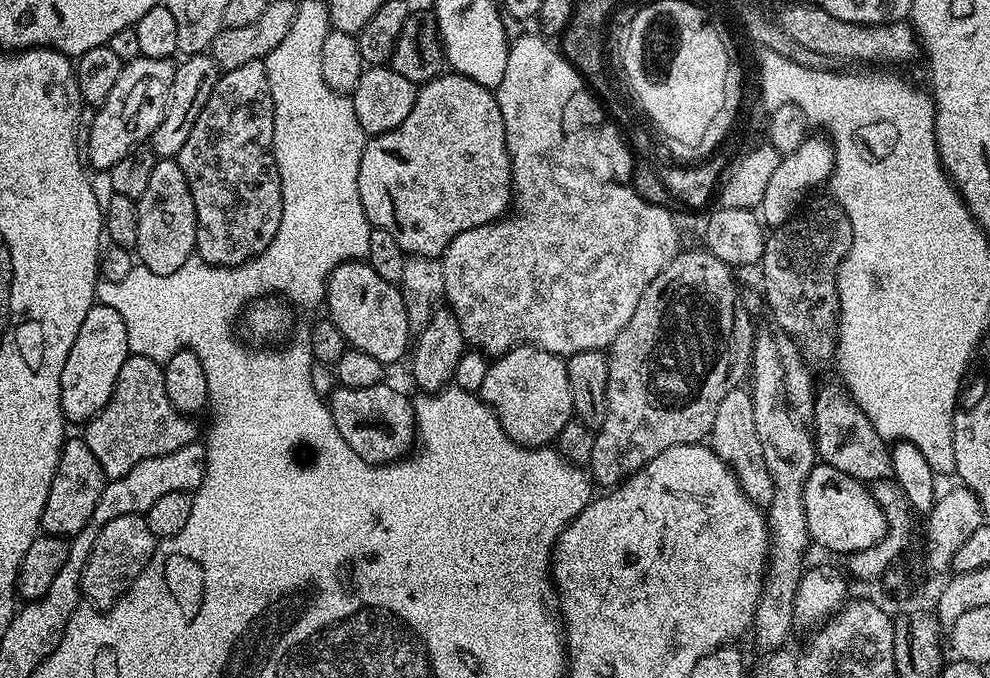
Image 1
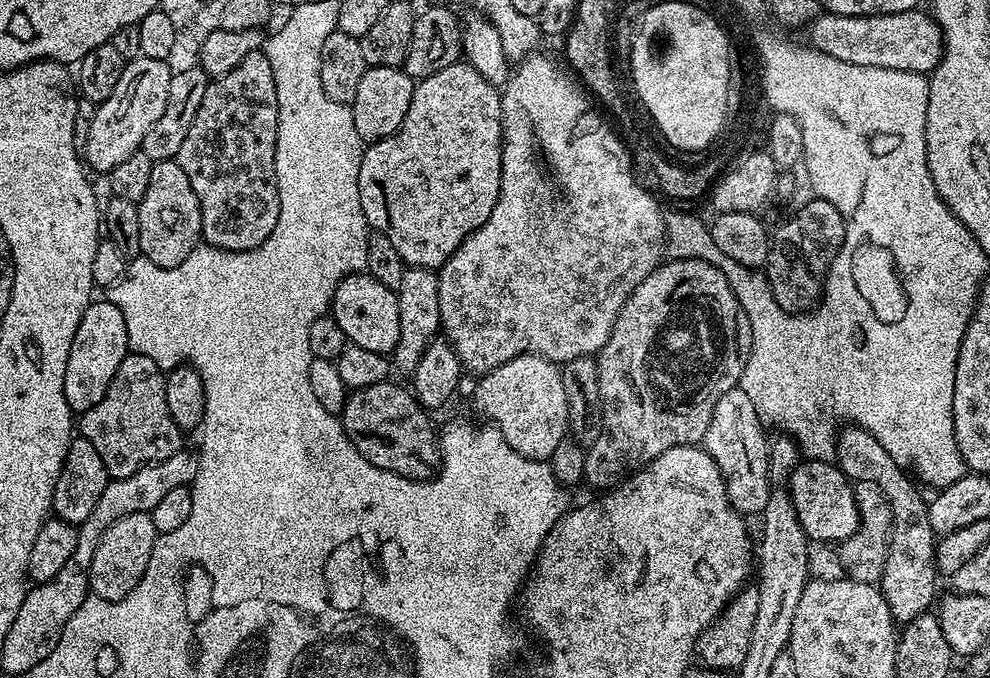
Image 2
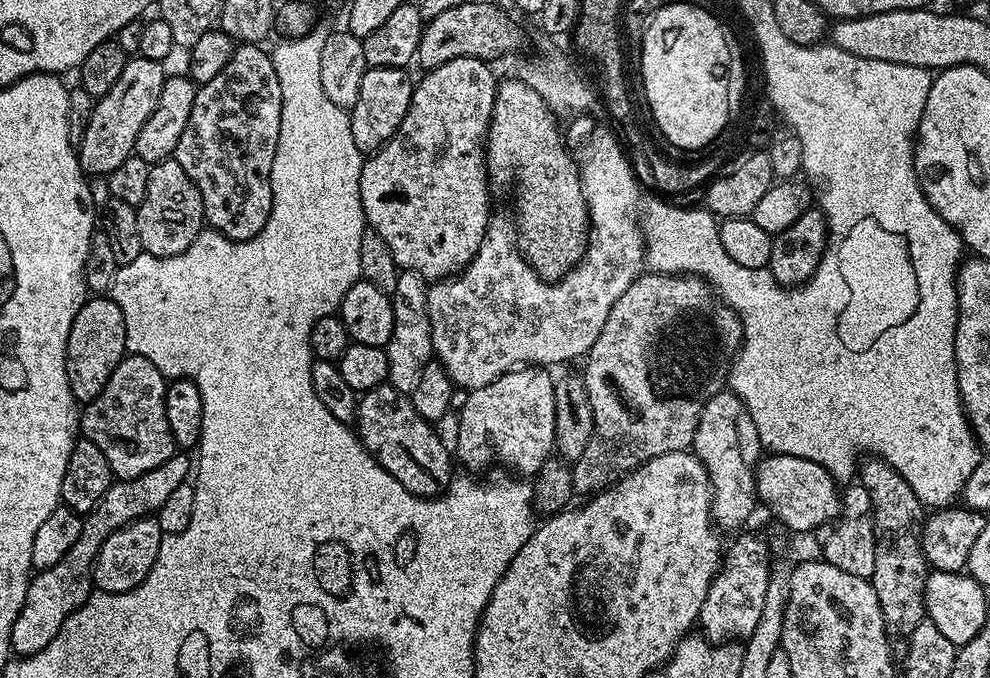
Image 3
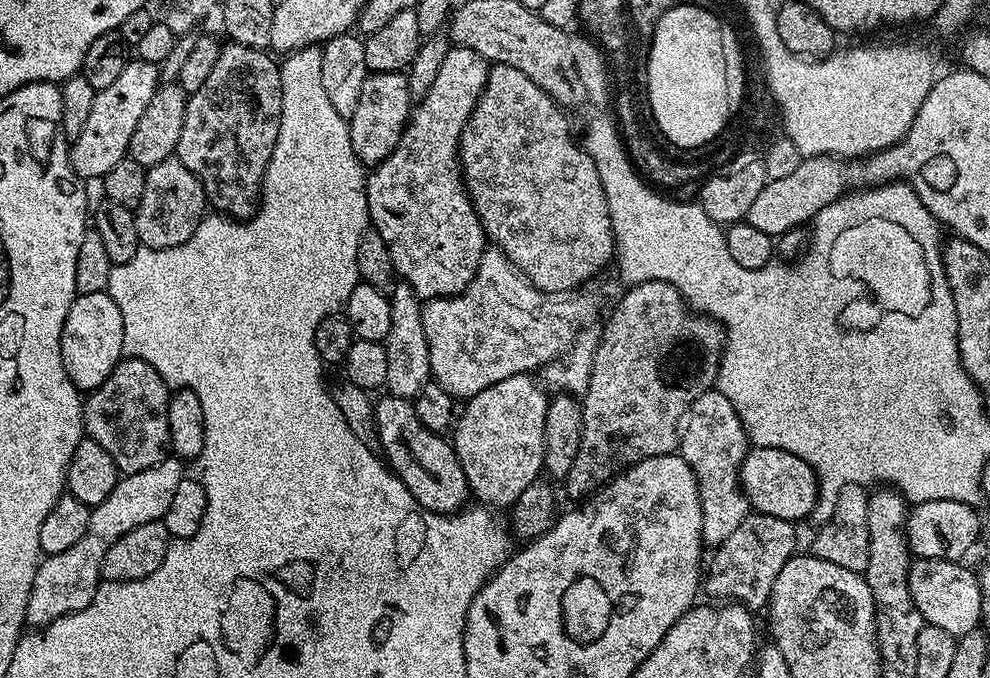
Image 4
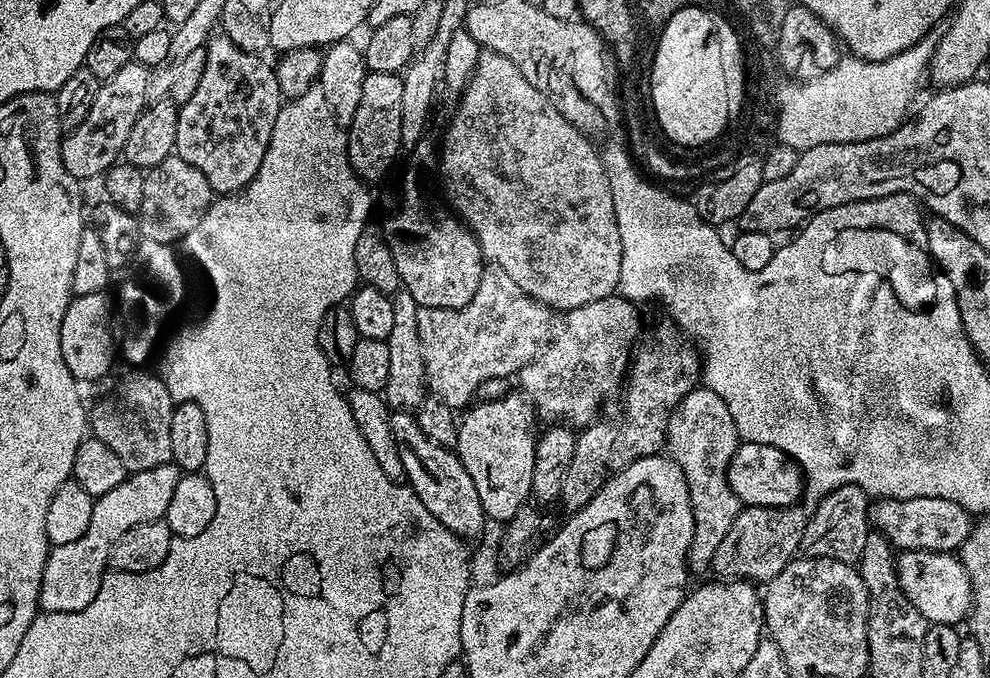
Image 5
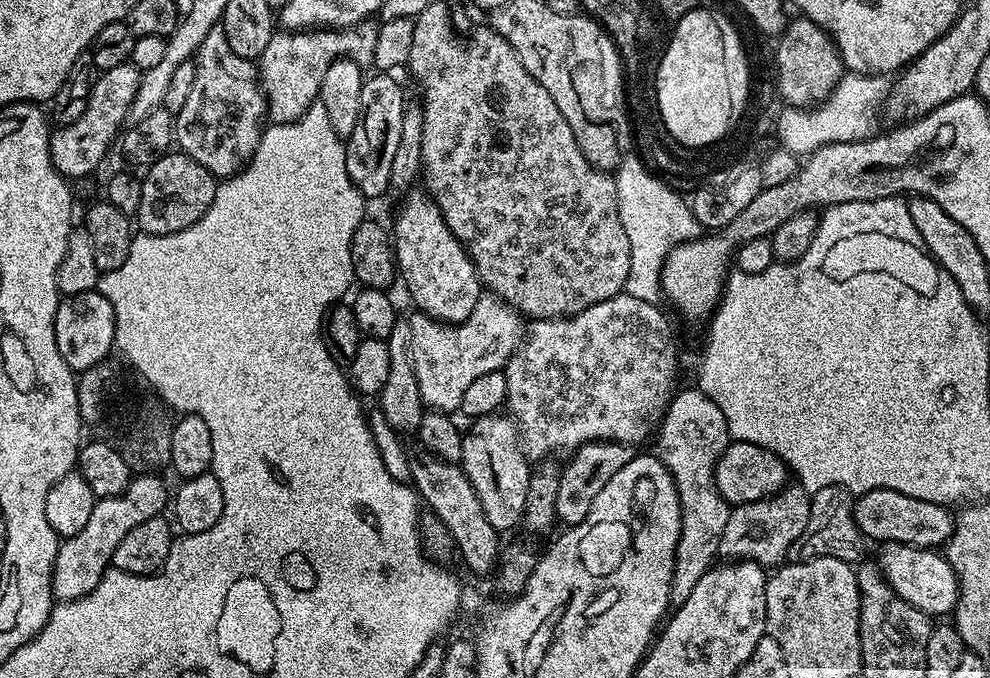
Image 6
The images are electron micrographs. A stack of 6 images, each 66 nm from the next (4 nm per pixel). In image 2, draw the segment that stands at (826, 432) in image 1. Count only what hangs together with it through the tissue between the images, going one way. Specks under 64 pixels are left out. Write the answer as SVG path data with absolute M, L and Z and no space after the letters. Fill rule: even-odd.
M848 426L837 435L835 463L843 470L849 480L855 482L874 482L886 494L886 502L890 502L892 511L892 537L888 543L886 570L882 570L879 582L880 593L890 606L890 614L897 625L911 623L919 616L925 615L928 608L937 599L936 576L936 545L938 535L931 528L929 501L920 497L921 489L917 481L905 469L901 468L890 454L886 454L882 442L874 438L866 430ZM909 476L909 477L908 477ZM917 488L917 489L916 489ZM936 596L936 597L935 597Z

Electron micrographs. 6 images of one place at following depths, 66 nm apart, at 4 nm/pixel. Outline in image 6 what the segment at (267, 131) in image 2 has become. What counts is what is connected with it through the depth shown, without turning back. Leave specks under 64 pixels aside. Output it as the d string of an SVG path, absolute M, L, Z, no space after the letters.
M223 23L216 24L214 30L202 38L202 46L198 46L194 59L196 69L190 98L186 98L182 110L174 116L175 143L179 151L206 166L213 176L235 176L252 159L266 127L268 102L260 86L260 73L253 61L230 50Z

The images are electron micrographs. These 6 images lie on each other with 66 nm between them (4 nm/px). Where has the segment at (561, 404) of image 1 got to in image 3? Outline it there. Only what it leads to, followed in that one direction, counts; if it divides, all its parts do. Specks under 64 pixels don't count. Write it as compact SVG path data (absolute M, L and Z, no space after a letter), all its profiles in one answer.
M540 366L515 368L494 382L473 388L459 405L460 425L456 428L454 456L468 468L484 468L497 456L513 473L535 477L537 470L553 455L555 384L551 371Z

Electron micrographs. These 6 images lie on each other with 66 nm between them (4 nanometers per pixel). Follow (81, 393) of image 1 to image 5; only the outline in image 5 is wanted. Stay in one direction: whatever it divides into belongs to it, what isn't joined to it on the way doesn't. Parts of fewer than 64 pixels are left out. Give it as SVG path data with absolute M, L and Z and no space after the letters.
M104 292L73 296L62 318L62 358L77 382L100 380L112 368L112 351L117 351L118 340L112 337L112 304Z

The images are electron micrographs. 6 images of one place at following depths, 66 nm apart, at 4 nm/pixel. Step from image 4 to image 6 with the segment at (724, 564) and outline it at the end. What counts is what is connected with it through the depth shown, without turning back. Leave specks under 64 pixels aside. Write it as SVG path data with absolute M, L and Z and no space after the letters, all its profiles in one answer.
M799 482L789 483L776 495L767 496L758 502L735 505L728 513L726 530L722 530L720 535L719 555L732 562L753 560L755 564L765 566L779 565L787 557L790 546L794 546L802 530L806 530L811 505L811 495Z

